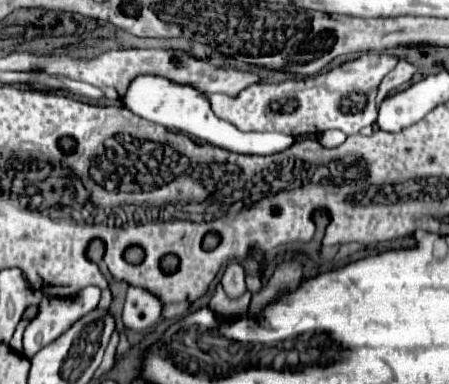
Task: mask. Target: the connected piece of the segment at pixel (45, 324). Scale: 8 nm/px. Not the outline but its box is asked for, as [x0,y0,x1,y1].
[24,286,100,356]

